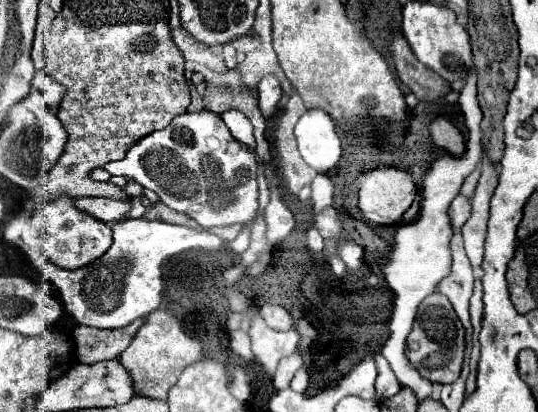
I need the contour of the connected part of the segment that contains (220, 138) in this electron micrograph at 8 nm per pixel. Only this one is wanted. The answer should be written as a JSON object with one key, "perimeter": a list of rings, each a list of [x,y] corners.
{"perimeter":[[[211,111],[199,113],[181,113],[173,119],[173,123],[161,131],[153,131],[147,137],[133,143],[127,151],[125,159],[111,161],[105,165],[111,175],[123,175],[145,189],[155,191],[161,201],[191,219],[195,219],[201,227],[225,227],[225,225],[251,225],[257,217],[259,209],[259,191],[257,191],[257,155],[247,145],[237,141],[223,119],[219,115],[211,115]]]}

